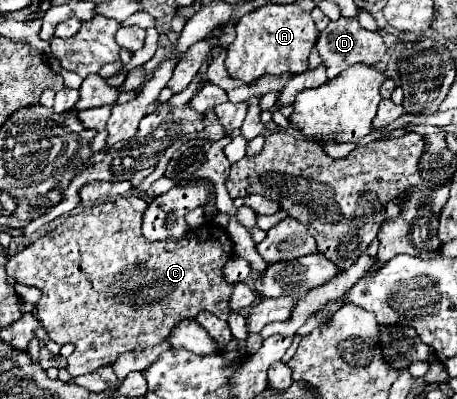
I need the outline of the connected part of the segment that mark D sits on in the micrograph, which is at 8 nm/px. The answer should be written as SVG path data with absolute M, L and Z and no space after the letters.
M341 17L339 21L331 21L321 33L319 33L319 39L317 39L317 45L315 45L323 57L323 63L327 65L327 75L339 75L343 69L355 65L355 63L365 63L365 65L375 65L383 59L387 47L383 43L383 37L379 33L373 33L373 31L367 31L363 29L355 19L347 19L347 17Z

